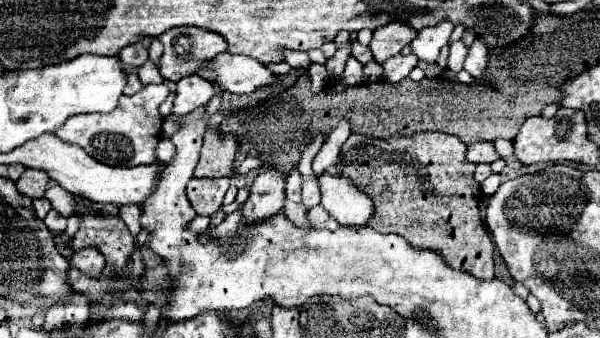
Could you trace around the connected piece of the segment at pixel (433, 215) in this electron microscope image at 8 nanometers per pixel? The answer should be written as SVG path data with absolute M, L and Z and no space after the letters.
M418 132L412 136L394 134L388 138L352 134L342 146L336 168L340 168L342 176L354 180L356 186L372 198L376 212L370 218L370 228L382 234L400 234L418 250L426 248L440 252L450 268L462 270L478 280L494 278L494 244L480 220L480 184L474 180L476 164L466 160L466 144L456 136L444 132Z

